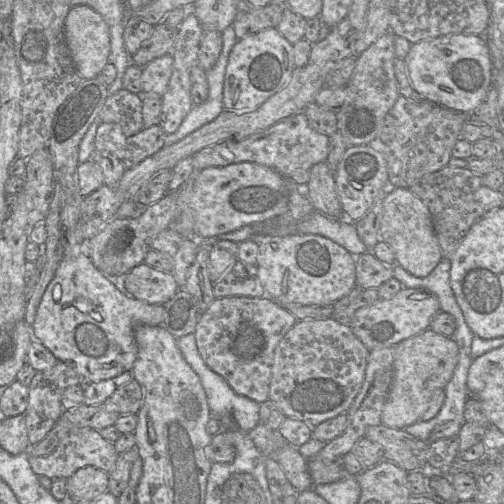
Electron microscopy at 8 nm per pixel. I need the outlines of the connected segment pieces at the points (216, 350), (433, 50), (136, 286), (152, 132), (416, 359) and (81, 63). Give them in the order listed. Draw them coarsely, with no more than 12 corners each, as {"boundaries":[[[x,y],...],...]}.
{"boundaries":[[[264,296],[215,298],[194,331],[233,391],[269,399],[298,319]],[[447,34],[403,59],[416,92],[470,114],[493,84],[482,35]],[[145,262],[116,282],[127,295],[164,305],[180,289]],[[118,124],[96,131],[95,150],[129,169],[163,148],[159,124],[127,136]],[[427,329],[395,345],[382,424],[420,421],[458,363]],[[87,5],[70,7],[65,41],[83,79],[109,62],[109,27]]]}

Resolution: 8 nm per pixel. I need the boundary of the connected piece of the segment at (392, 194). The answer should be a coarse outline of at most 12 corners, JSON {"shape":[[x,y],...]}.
{"shape":[[386,191],[380,239],[396,264],[428,276],[443,258],[430,210]]}

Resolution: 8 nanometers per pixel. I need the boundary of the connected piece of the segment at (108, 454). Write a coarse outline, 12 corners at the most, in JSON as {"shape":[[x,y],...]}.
{"shape":[[71,431],[48,456],[29,455],[37,476],[69,478],[86,466],[110,474],[114,444]]}

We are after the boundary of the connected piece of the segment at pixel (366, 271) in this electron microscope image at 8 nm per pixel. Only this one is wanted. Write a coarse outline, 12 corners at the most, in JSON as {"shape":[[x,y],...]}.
{"shape":[[372,252],[356,256],[356,287],[378,289],[393,266]]}

